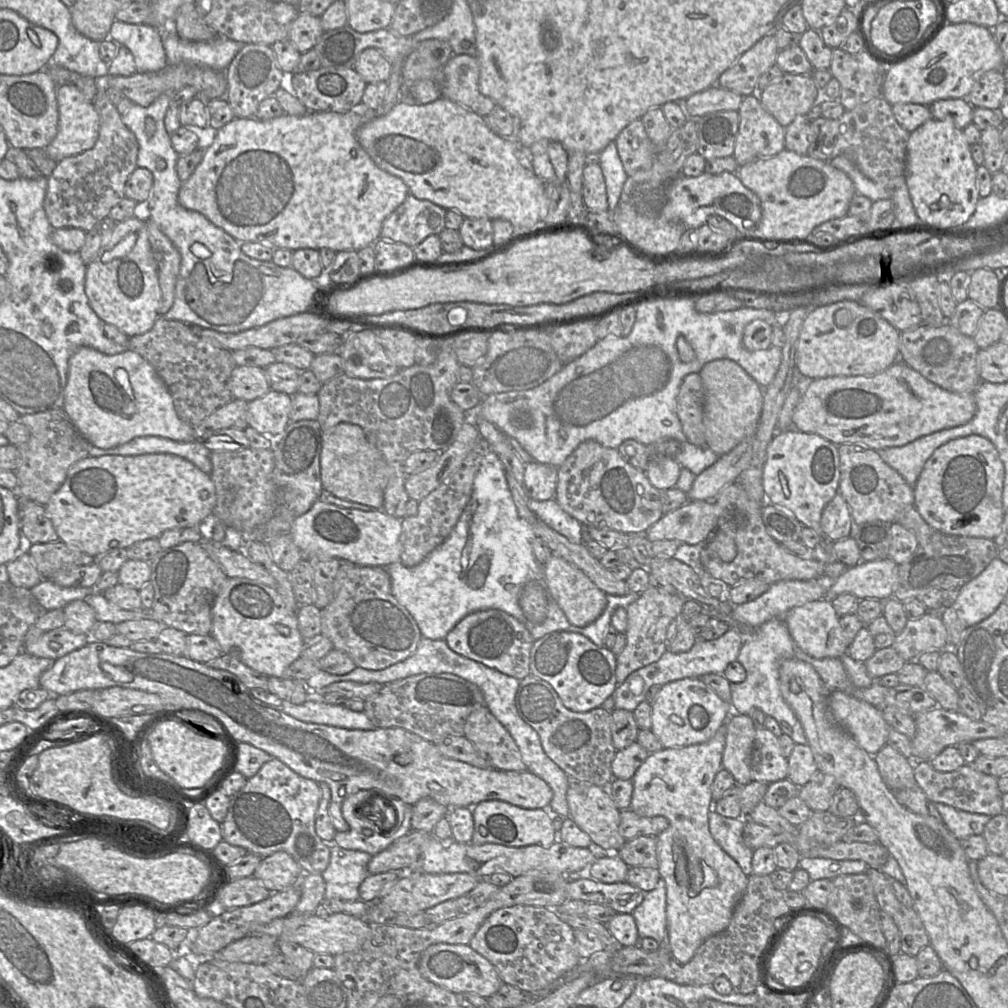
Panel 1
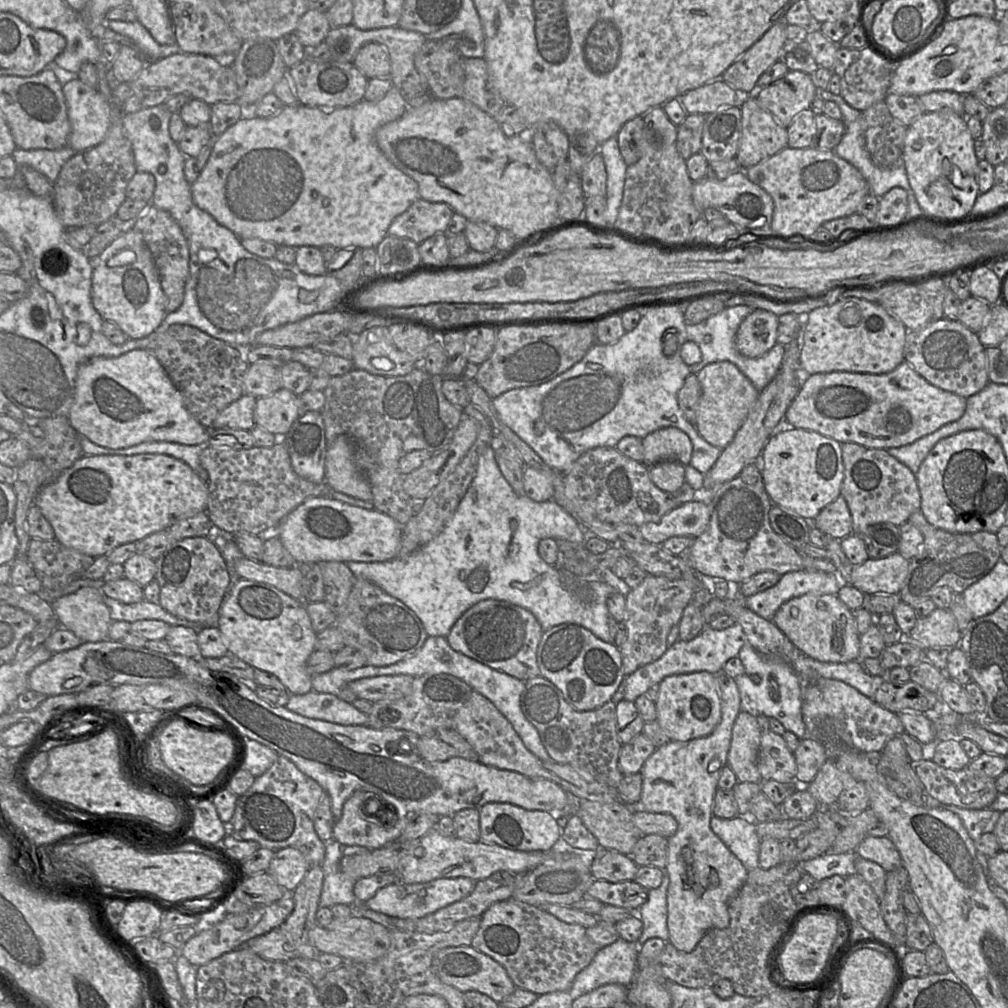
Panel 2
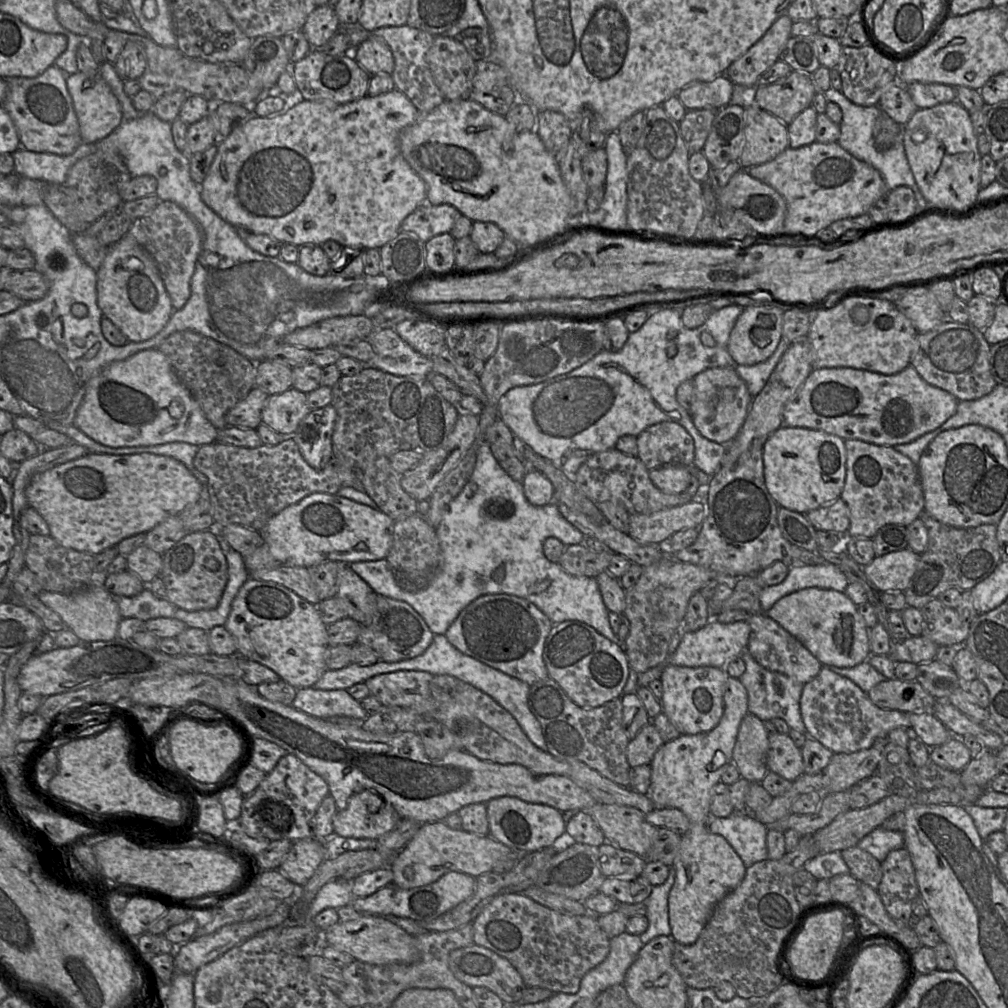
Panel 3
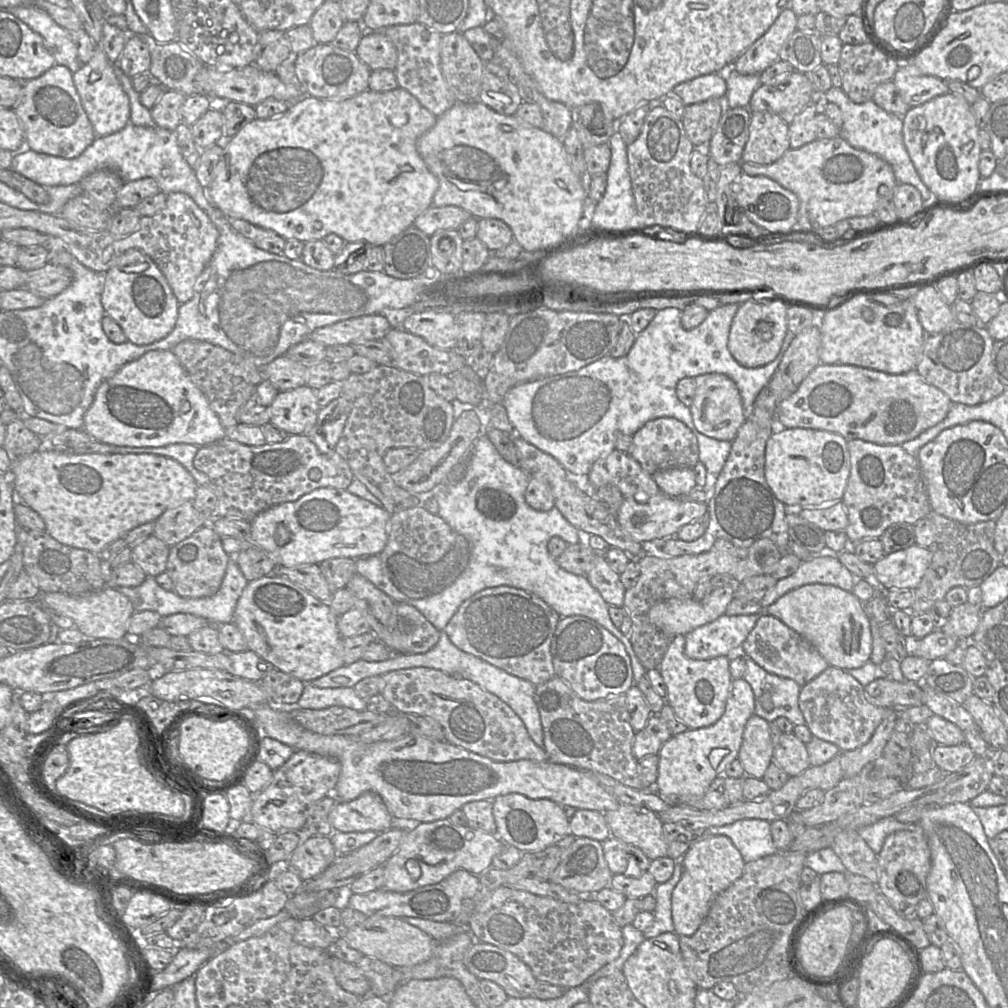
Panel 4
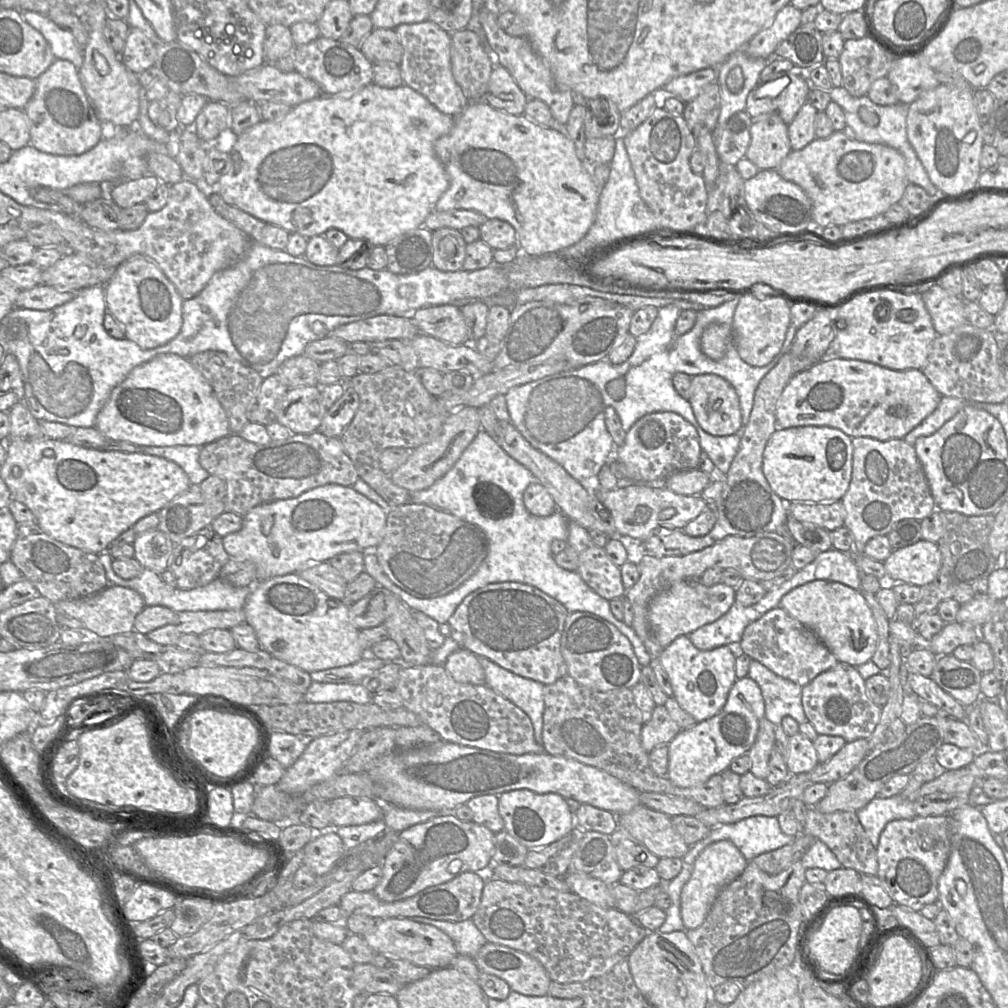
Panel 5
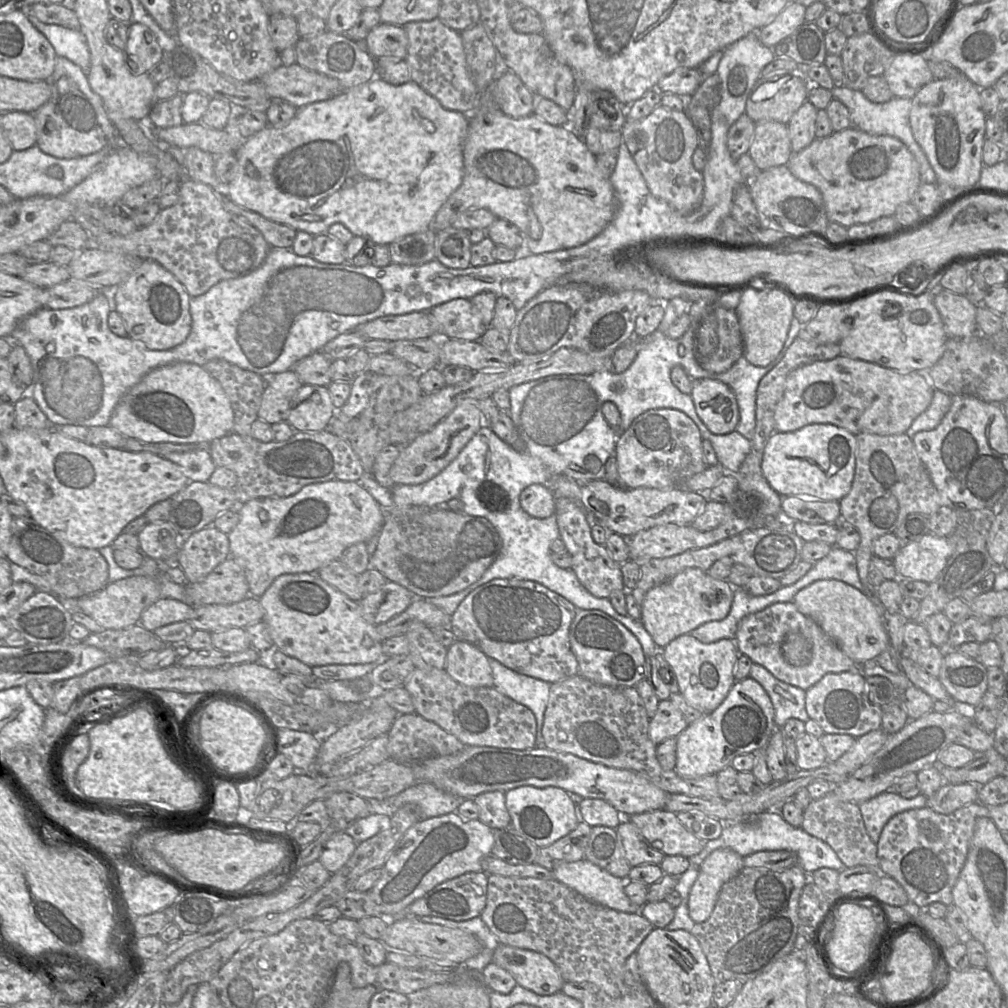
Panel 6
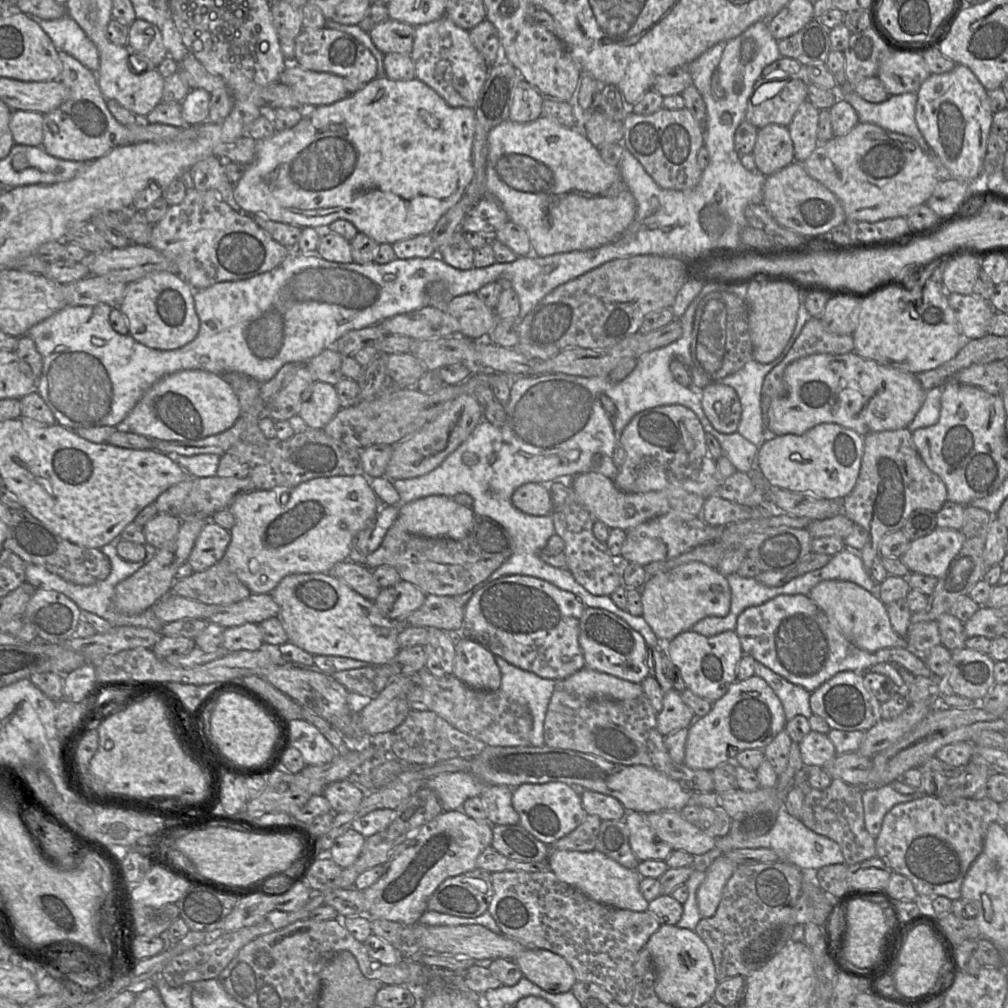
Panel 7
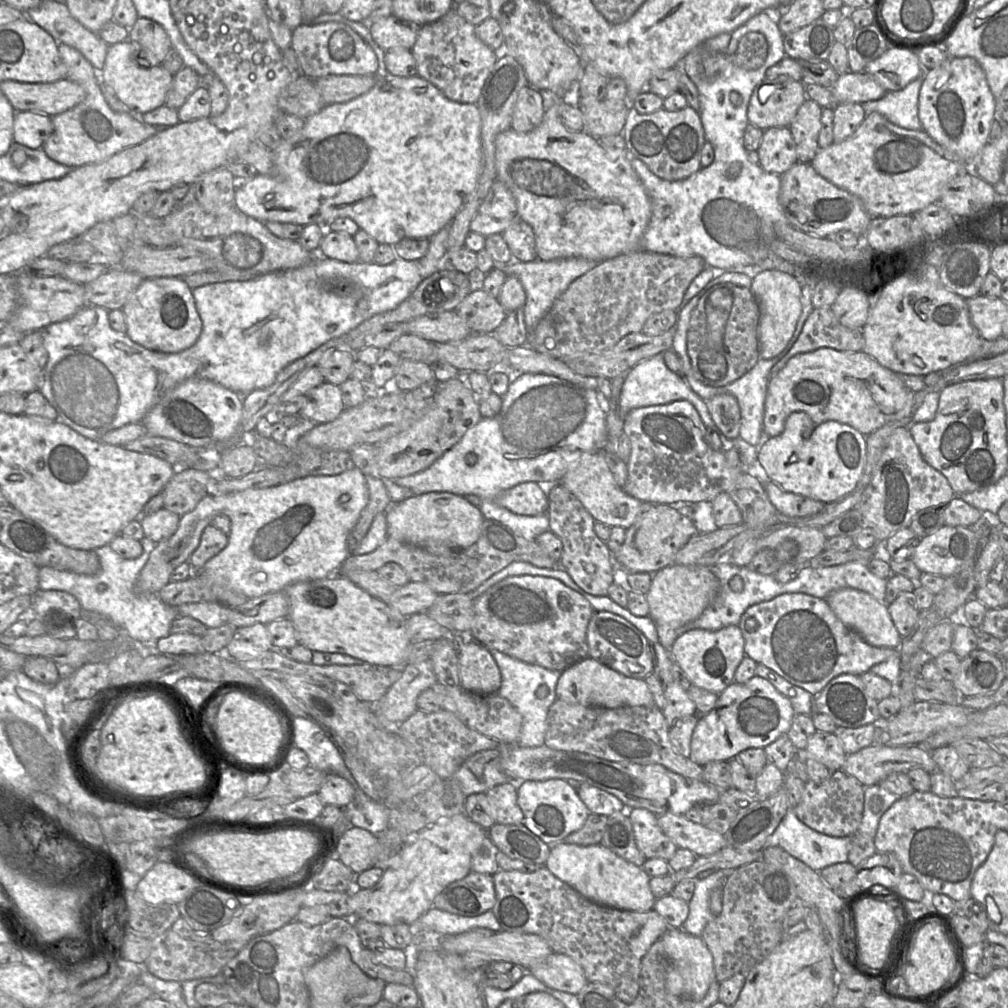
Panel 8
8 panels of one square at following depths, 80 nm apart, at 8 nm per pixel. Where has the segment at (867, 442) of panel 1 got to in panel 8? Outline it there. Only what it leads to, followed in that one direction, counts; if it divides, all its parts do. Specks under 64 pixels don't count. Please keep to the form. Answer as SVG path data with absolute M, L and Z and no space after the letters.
M819 348L795 355L782 370L769 379L764 404L763 431L768 437L776 437L783 432L785 421L791 413L805 412L815 425L836 421L851 426L867 437L890 422L910 419L914 411L914 393L906 387L897 373L881 366L864 352Z

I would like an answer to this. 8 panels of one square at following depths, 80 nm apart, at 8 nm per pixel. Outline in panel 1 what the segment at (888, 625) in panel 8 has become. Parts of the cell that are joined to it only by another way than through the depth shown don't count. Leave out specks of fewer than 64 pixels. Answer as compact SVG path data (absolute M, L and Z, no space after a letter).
M823 598L793 607L786 612L784 622L795 645L806 654L817 659L839 658L843 654L847 654L849 645L843 637L840 617L832 602Z

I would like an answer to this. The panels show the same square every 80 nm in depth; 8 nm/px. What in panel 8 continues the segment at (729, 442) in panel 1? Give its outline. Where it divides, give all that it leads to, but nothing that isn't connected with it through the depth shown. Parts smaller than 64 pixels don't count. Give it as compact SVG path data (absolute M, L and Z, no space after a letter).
M718 394L705 401L718 430L729 440L739 437L740 408L731 394Z

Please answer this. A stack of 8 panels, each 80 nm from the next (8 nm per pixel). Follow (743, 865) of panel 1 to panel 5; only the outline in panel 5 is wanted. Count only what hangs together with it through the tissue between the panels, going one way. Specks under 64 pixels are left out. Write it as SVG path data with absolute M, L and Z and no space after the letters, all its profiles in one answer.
M752 816L712 828L707 837L690 846L682 861L693 865L707 846L720 840L729 840L749 862L760 854L792 843L795 837L781 831L777 817Z

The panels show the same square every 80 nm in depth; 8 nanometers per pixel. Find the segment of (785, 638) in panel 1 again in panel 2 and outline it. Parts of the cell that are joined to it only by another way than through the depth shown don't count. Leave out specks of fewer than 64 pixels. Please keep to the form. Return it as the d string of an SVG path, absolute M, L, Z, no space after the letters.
M747 641L737 656L745 668L744 674L734 678L740 693L741 711L755 717L765 715L776 718L785 730L794 733L801 740L811 738L802 715L800 676L793 667L781 660L768 660Z

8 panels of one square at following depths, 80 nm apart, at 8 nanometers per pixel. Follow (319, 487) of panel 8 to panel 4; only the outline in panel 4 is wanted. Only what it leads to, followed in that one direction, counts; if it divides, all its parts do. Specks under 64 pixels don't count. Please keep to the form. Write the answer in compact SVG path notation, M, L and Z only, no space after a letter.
M319 488L294 502L274 506L251 523L250 541L221 538L223 550L234 557L251 547L264 550L276 567L292 568L319 565L333 558L357 560L379 556L388 540L391 515L383 508L361 499L347 490Z

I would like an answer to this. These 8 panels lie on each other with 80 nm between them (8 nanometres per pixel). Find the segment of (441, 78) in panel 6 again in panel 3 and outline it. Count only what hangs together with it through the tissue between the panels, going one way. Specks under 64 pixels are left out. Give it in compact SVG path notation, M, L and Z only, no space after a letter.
M409 25L387 26L373 31L365 30L359 26L347 26L346 32L350 37L352 49L370 37L381 37L390 47L394 57L392 78L395 88L404 93L414 104L420 114L426 114L444 102L439 88L434 82L425 56L431 48L435 35Z

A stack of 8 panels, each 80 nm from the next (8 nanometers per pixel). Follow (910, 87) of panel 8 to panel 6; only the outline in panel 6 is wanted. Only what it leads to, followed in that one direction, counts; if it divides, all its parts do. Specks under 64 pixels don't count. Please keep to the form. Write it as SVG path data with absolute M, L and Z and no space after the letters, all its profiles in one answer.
M845 86L834 87L833 98L842 102L849 110L851 127L855 127L873 136L892 136L902 141L915 157L922 183L936 184L937 176L932 169L923 149L915 140L910 126L910 110L912 99L893 97L885 103L873 103L868 100L861 91L849 89Z

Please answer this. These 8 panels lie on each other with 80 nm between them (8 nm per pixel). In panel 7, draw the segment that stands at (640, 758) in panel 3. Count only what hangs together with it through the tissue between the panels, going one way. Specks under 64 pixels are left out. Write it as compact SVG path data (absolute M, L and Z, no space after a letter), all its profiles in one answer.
M671 688L664 693L663 707L657 714L657 730L663 736L688 728L695 719L694 712L683 702L680 692Z

